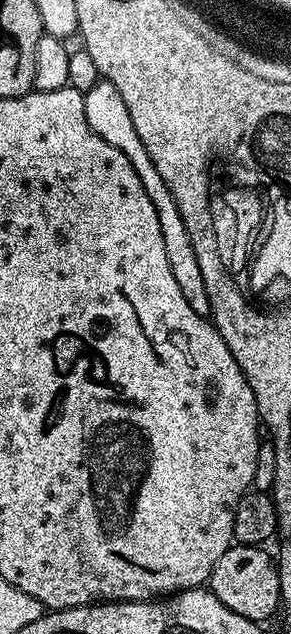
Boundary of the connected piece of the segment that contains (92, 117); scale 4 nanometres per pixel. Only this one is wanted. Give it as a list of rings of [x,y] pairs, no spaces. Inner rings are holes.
[[[104,80],[84,91],[85,111],[87,112],[87,124],[111,148],[119,148],[127,160],[131,160],[131,168],[143,180],[143,189],[147,191],[147,197],[151,204],[155,204],[155,212],[159,212],[159,229],[163,232],[163,245],[167,251],[167,260],[171,264],[171,273],[179,283],[187,304],[195,308],[195,312],[208,315],[209,301],[207,300],[207,287],[203,284],[203,276],[199,269],[199,260],[195,260],[195,248],[191,248],[191,236],[187,232],[187,224],[183,224],[183,216],[179,216],[179,208],[175,208],[175,200],[171,192],[167,192],[167,184],[163,184],[163,176],[155,172],[155,164],[151,164],[151,156],[147,156],[147,148],[143,148],[143,140],[139,140],[139,132],[135,132],[135,124],[131,124],[131,112],[127,112],[127,104],[123,104],[123,96],[119,96],[119,88],[115,84]]]

